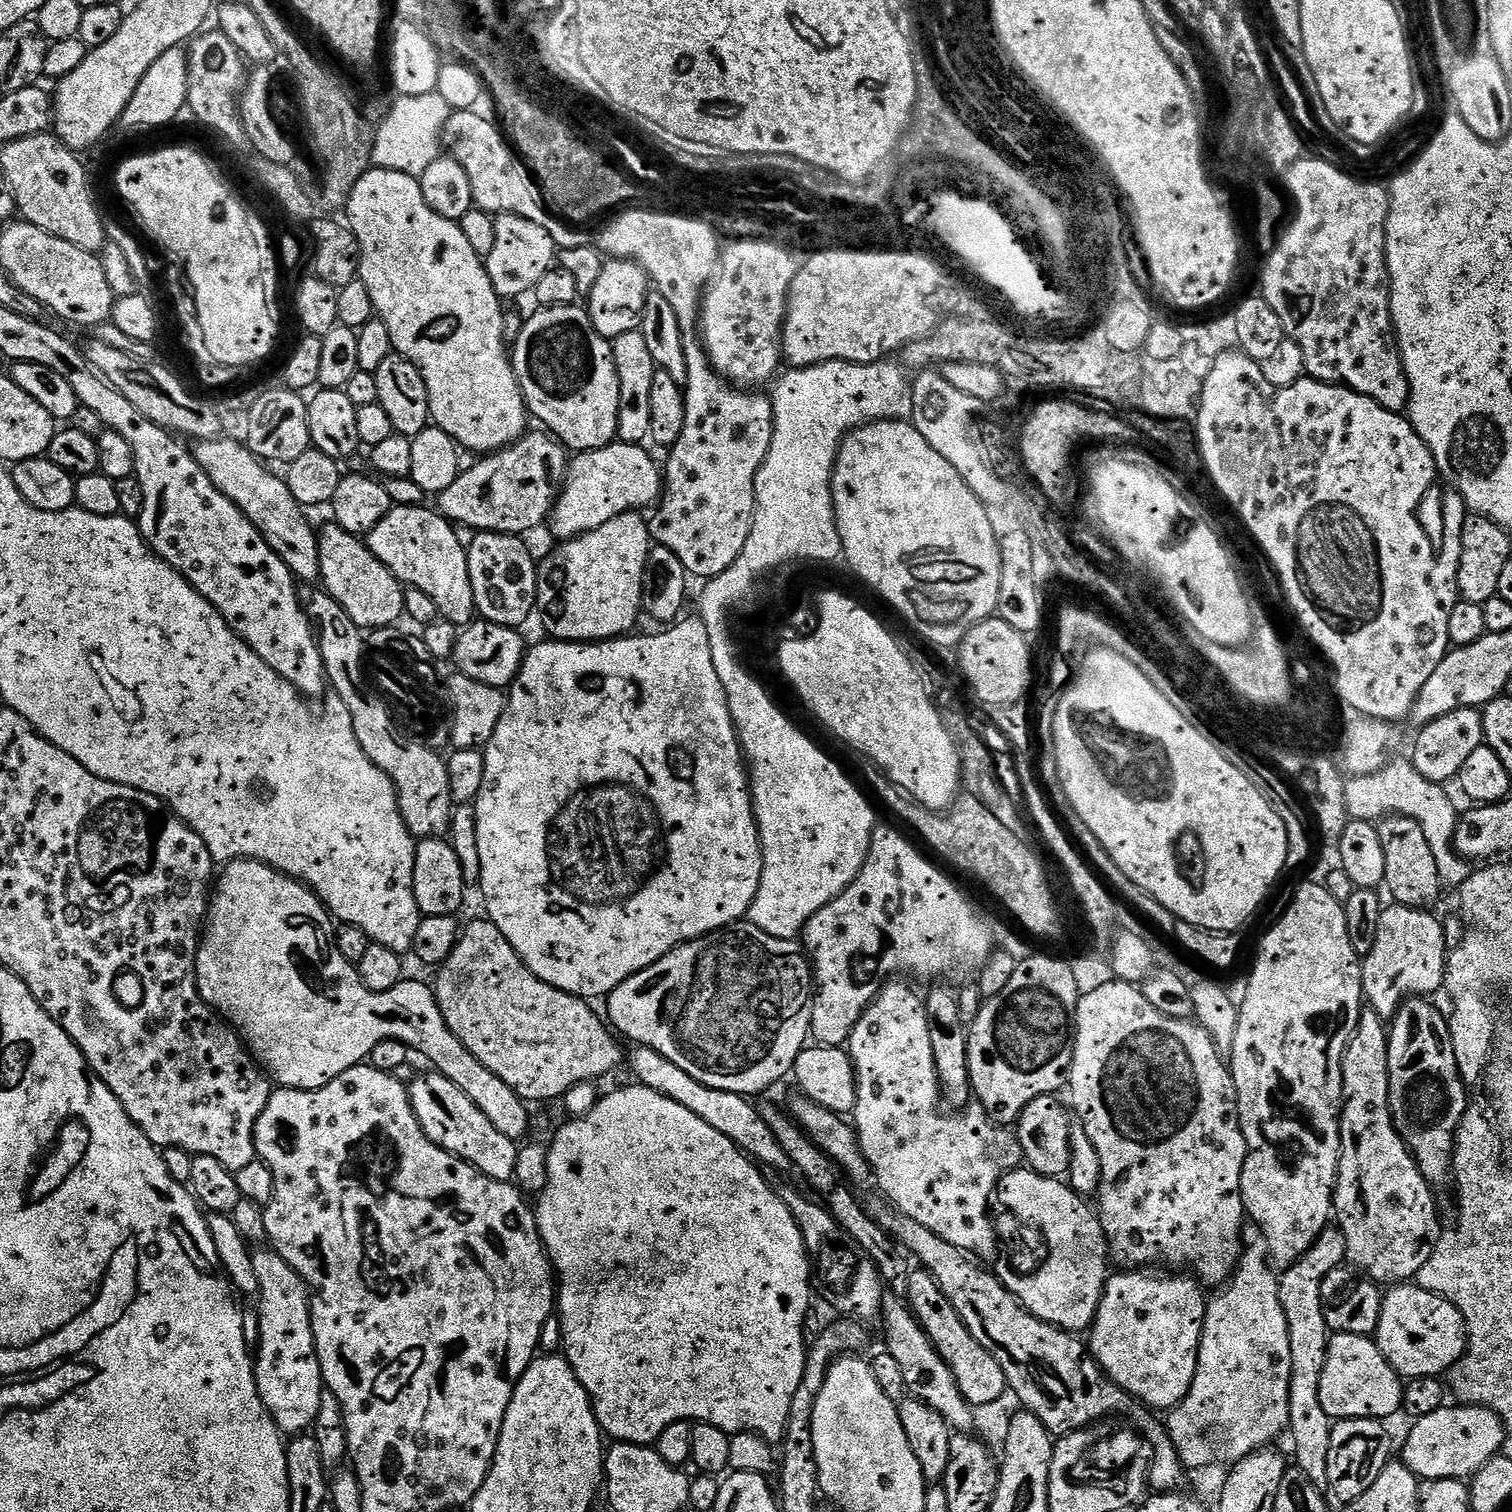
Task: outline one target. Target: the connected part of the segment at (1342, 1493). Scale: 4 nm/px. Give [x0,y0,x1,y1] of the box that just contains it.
[1326,1420,1393,1506]

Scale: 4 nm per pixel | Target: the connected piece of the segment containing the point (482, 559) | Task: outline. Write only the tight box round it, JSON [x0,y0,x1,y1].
[467,532,537,629]

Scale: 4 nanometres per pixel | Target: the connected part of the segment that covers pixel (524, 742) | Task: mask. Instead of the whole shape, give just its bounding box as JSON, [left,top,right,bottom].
[474,619,762,1002]

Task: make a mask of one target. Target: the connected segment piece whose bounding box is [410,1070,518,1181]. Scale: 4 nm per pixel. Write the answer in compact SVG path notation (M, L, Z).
M435 1070L417 1075L410 1084L412 1109L422 1126L422 1130L440 1148L453 1152L460 1160L472 1164L482 1174L495 1180L511 1181L516 1175L517 1141L506 1138L495 1128L494 1122L466 1098L466 1093L458 1090L450 1078Z

